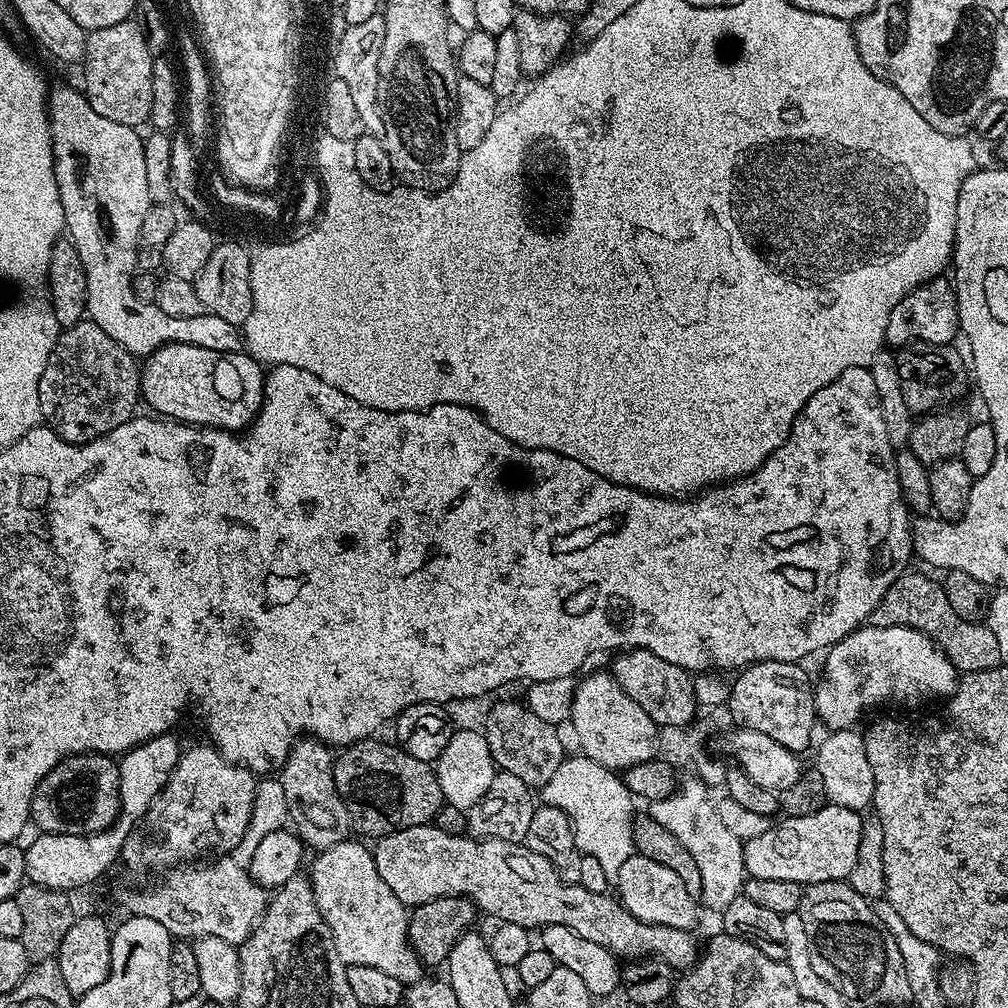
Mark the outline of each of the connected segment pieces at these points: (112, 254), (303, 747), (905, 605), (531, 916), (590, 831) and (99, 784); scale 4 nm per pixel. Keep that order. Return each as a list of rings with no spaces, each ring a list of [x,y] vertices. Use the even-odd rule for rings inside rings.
[[[56,88],[53,92],[51,89],[46,96],[46,107],[52,139],[54,178],[64,211],[66,236],[71,240],[74,250],[78,250],[78,258],[82,258],[82,270],[86,270],[87,315],[98,326],[102,326],[102,330],[106,330],[114,342],[121,344],[137,358],[148,357],[163,344],[193,344],[223,349],[230,325],[222,322],[222,318],[205,311],[190,318],[176,318],[174,314],[166,314],[159,303],[142,302],[142,298],[138,298],[132,289],[132,277],[138,271],[140,227],[153,206],[150,190],[146,186],[146,158],[141,133],[130,126],[110,122],[110,118],[102,118],[102,114],[97,114],[94,106],[90,106],[87,98],[77,89],[76,92],[72,88]]]
[[[301,738],[293,744],[278,779],[286,794],[288,819],[309,849],[323,850],[349,839],[348,811],[334,786],[334,752],[323,740]]]
[[[905,571],[882,594],[876,609],[870,617],[871,627],[889,628],[902,626],[913,628],[929,636],[946,654],[948,661],[956,667],[957,673],[967,674],[995,668],[1001,663],[998,641],[984,622],[963,620],[950,610],[950,601],[946,599],[944,585],[939,579],[931,580],[920,572]]]
[[[435,823],[410,826],[410,830],[398,830],[375,841],[374,855],[378,874],[390,890],[405,906],[425,904],[439,896],[467,896],[481,913],[493,916],[496,922],[513,923],[529,930],[541,930],[550,926],[566,926],[567,930],[581,935],[589,942],[605,947],[617,958],[655,958],[666,962],[674,970],[687,970],[698,959],[698,944],[689,930],[670,926],[647,924],[630,914],[619,899],[602,893],[591,893],[579,884],[566,884],[556,867],[542,854],[529,852],[527,847],[501,840],[478,840],[467,834],[455,836],[438,830]]]
[[[583,754],[565,757],[550,782],[540,790],[547,807],[560,808],[571,818],[576,848],[598,859],[609,880],[614,880],[627,858],[635,855],[632,836],[635,799],[623,779]]]
[[[81,754],[68,756],[34,790],[32,799],[32,814],[30,817],[33,825],[40,827],[41,833],[52,838],[67,838],[69,836],[92,836],[95,832],[106,830],[116,817],[120,815],[120,766],[108,754]]]

